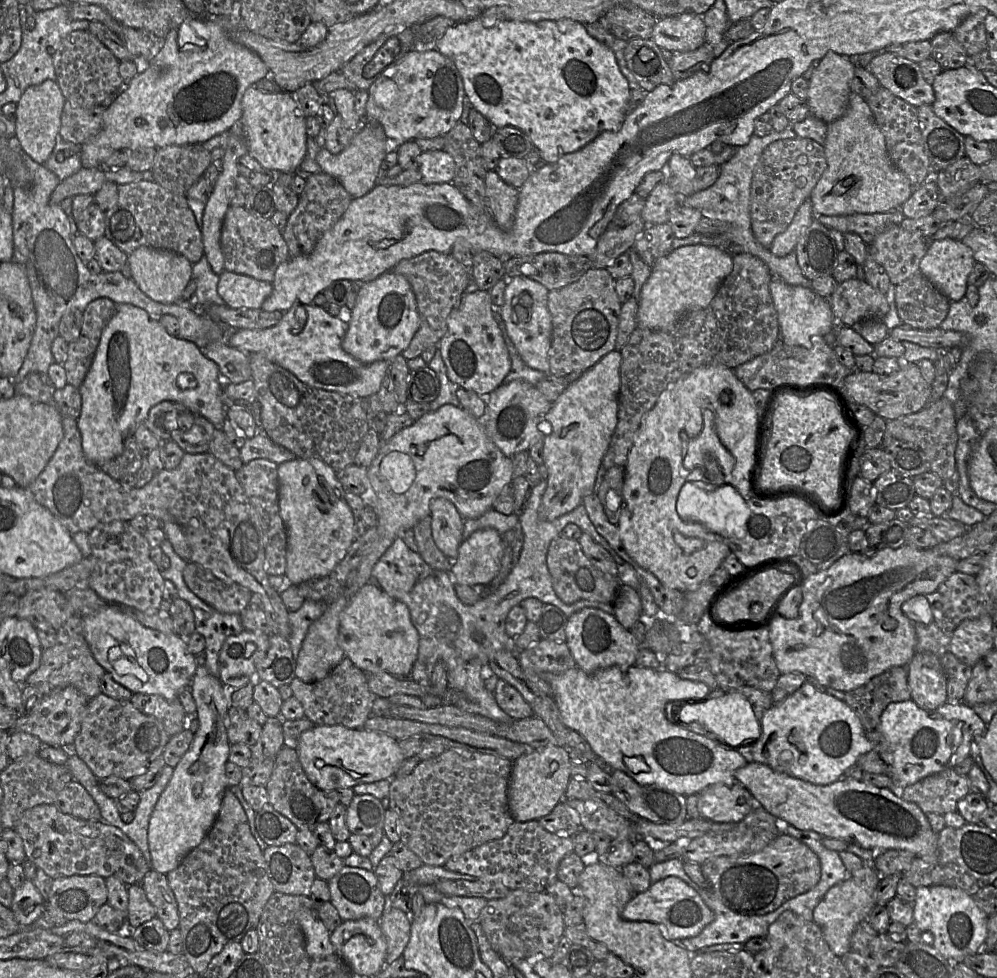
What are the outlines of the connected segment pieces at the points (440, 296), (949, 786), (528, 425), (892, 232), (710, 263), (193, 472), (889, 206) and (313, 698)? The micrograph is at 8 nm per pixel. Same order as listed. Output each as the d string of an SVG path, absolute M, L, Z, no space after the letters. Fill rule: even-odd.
M428 251L409 259L403 259L389 271L403 275L409 281L416 296L420 318L419 329L401 356L407 360L420 357L424 350L437 347L446 334L450 313L472 284L470 271L451 254L438 251Z
M952 769L926 776L914 784L894 788L903 800L915 803L924 813L945 814L957 812L957 803L970 793L966 775L959 775Z
M522 380L503 383L486 398L488 434L494 445L507 457L528 451L531 445L543 441L546 436L538 428L553 403L548 401L536 386Z
M893 225L881 232L869 245L869 253L888 274L893 285L898 285L916 273L929 246L928 238Z
M694 244L675 248L667 256L659 258L651 267L651 274L642 286L638 298L638 328L668 331L687 314L706 308L715 297L722 281L731 273L732 256L713 245Z
M62 416L63 437L47 466L28 486L34 498L46 507L69 531L89 533L95 527L112 521L129 521L138 515L151 515L163 522L175 522L182 529L188 542L190 562L209 570L215 577L238 584L260 597L267 619L270 635L288 639L291 627L287 609L281 594L269 584L265 571L265 550L258 517L236 479L235 472L218 461L208 452L185 453L179 465L173 470L157 471L150 482L142 488L127 488L120 481L111 478L97 465L91 463L82 448L77 419Z
M851 91L846 112L829 124L824 144L827 169L809 200L815 215L840 216L898 210L914 188L908 177L890 159L885 137L867 101Z
M346 656L325 678L306 683L296 677L289 686L293 697L302 704L305 718L314 725L341 725L361 729L372 715L376 696L369 690L366 673L358 669Z

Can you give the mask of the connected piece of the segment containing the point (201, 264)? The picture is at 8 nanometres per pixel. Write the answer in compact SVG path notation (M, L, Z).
M202 257L201 260L193 264L192 272L197 283L194 294L195 305L203 308L211 304L225 304L217 291L220 274L216 274L212 270L206 257Z

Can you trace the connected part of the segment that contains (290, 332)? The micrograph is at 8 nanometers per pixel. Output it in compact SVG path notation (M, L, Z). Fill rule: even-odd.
M300 304L284 312L280 322L273 327L229 330L224 341L246 353L264 354L270 361L288 370L310 387L357 398L369 398L380 389L388 374L389 362L380 360L365 364L345 352L342 340L347 329L347 323L322 307Z

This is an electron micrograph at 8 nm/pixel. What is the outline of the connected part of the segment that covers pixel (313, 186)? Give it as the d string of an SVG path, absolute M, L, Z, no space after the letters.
M315 172L307 175L306 179L305 188L299 195L299 203L288 216L282 231L291 257L310 254L322 235L343 216L353 199L343 185L329 174Z

